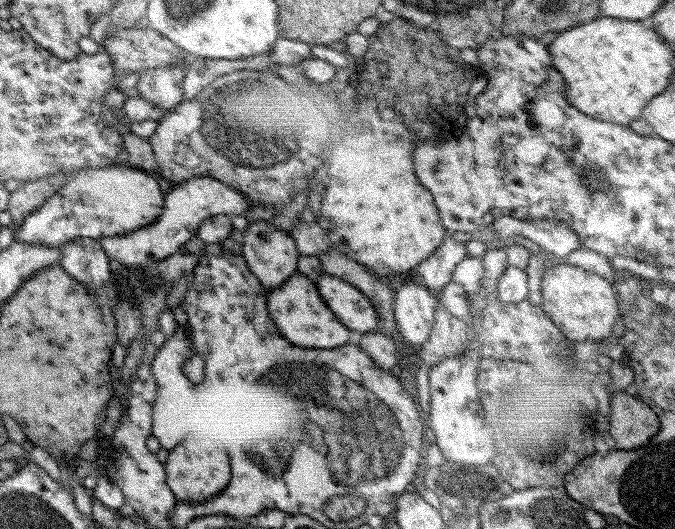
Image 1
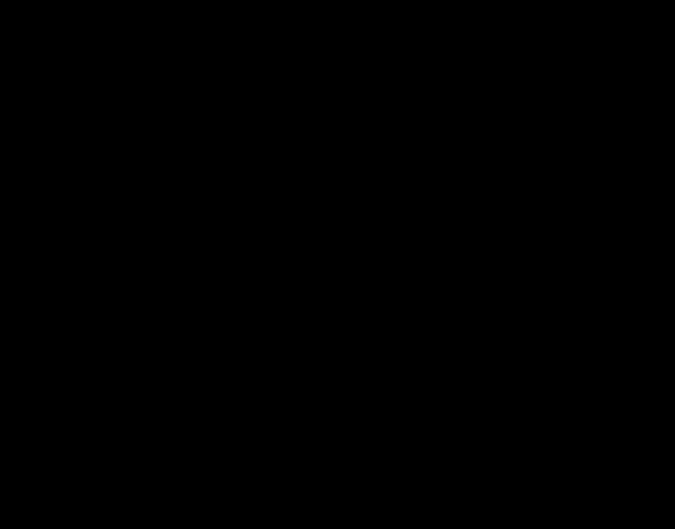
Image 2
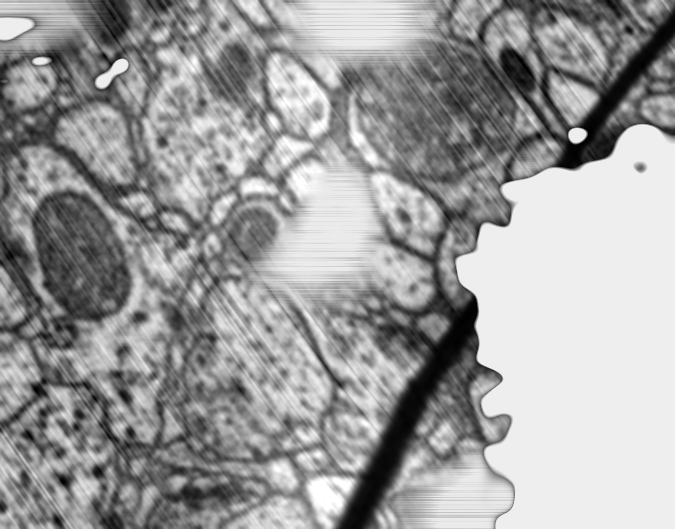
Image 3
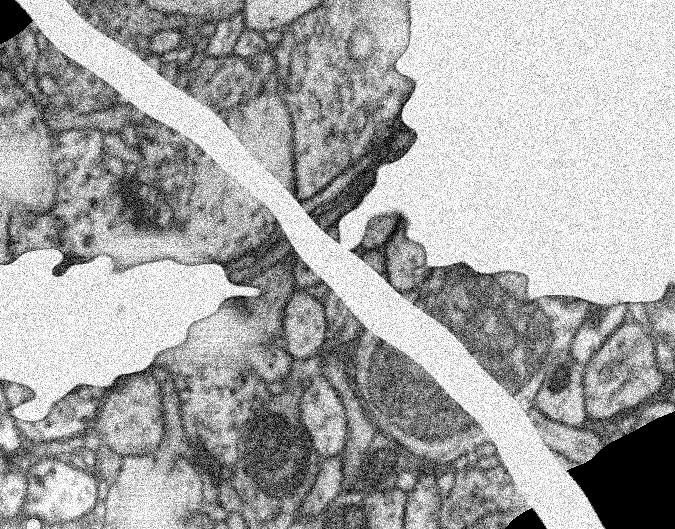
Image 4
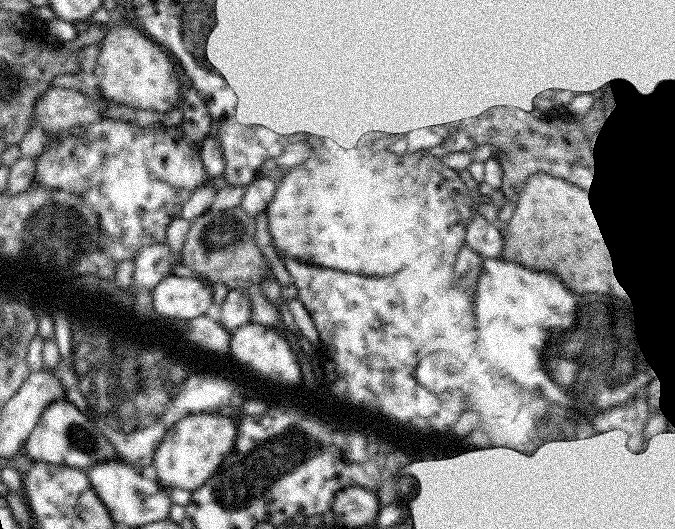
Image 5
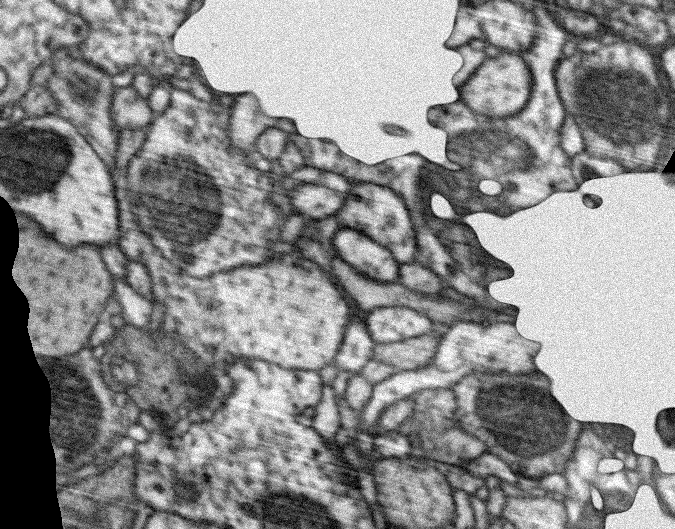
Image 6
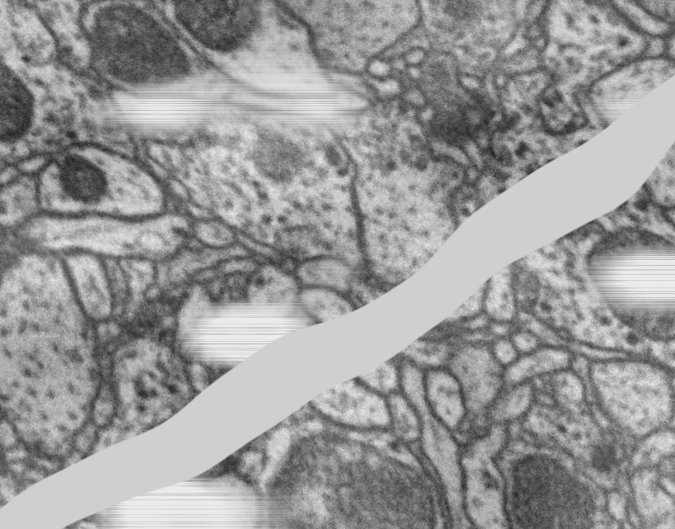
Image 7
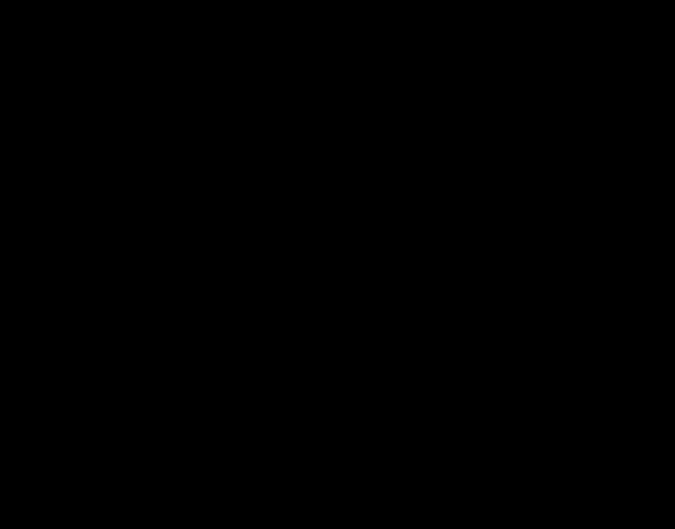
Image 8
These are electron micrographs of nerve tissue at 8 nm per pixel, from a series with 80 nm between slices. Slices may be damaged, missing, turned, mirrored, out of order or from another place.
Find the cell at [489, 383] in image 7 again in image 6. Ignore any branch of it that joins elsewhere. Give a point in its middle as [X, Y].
[411, 356]

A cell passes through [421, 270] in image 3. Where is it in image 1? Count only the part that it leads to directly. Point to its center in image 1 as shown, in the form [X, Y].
[355, 310]

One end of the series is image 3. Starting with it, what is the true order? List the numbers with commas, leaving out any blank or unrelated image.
3, 5, 4, 7, 6, 1

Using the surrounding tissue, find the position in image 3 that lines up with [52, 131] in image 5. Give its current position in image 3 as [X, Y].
[149, 59]

